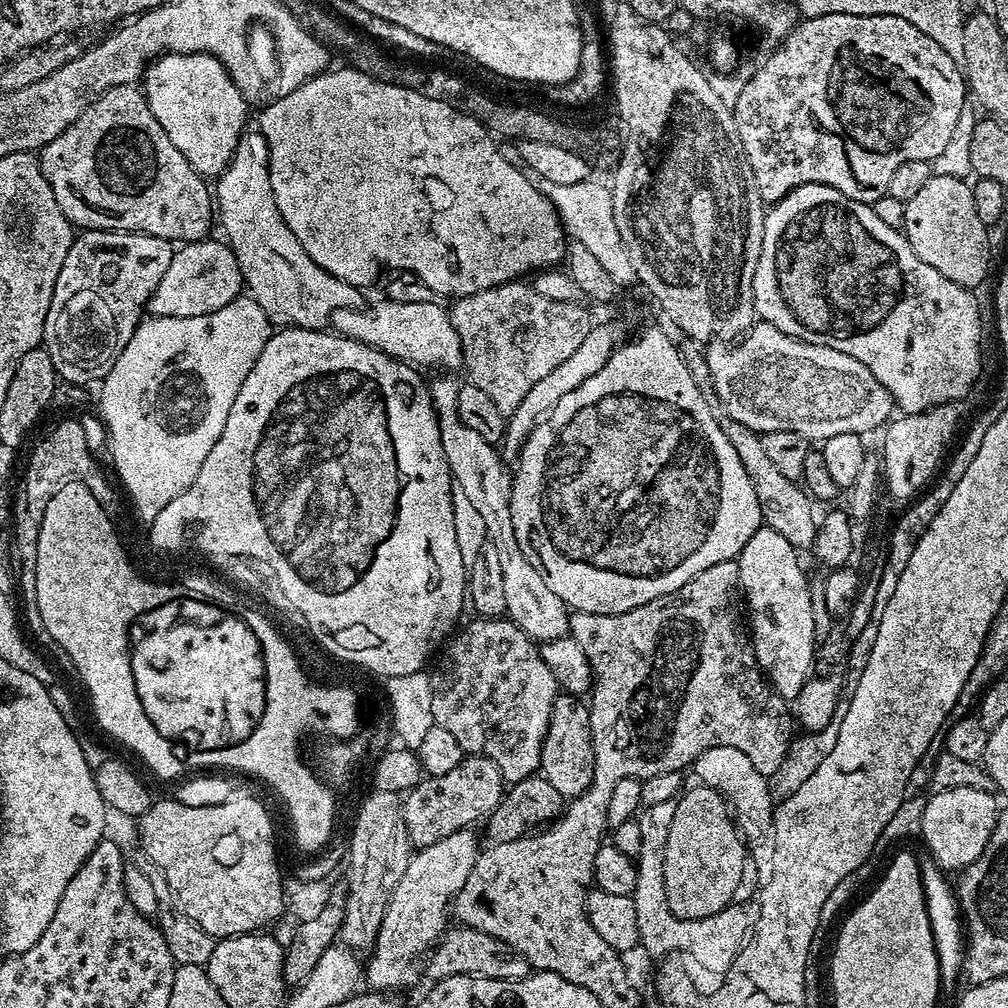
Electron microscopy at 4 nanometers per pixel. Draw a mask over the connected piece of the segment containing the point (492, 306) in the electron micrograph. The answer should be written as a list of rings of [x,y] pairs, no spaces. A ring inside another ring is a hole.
[[[524,282],[499,284],[473,296],[461,296],[453,304],[450,315],[454,330],[458,330],[458,338],[462,342],[467,379],[476,384],[478,390],[486,390],[494,406],[498,406],[498,410],[506,414],[514,411],[522,398],[526,398],[526,394],[530,394],[530,390],[538,382],[542,382],[546,374],[550,374],[550,370],[562,366],[562,362],[566,362],[566,358],[570,358],[570,354],[578,350],[578,346],[586,339],[586,334],[590,334],[594,323],[593,317],[588,317],[588,308],[585,305],[543,297]]]

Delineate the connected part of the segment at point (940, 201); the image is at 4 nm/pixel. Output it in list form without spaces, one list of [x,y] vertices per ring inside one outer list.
[[[933,174],[922,190],[907,200],[904,209],[906,218],[902,231],[914,254],[918,254],[926,266],[934,266],[938,274],[950,278],[950,282],[958,282],[969,290],[975,289],[975,284],[981,282],[986,272],[990,232],[982,218],[978,218],[978,210],[974,210],[969,181]]]

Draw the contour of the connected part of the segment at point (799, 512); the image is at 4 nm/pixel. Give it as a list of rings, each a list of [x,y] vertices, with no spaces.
[[[725,419],[720,429],[722,434],[726,434],[730,446],[734,446],[734,454],[738,454],[750,478],[750,486],[754,486],[761,521],[767,527],[778,530],[778,534],[782,534],[782,538],[786,538],[786,542],[790,542],[798,550],[811,549],[816,542],[818,527],[818,512],[816,516],[815,510],[812,509],[814,501],[811,495],[797,481],[786,478],[786,474],[779,472],[778,466],[774,466],[774,462],[766,455],[766,449],[757,433],[730,419]]]

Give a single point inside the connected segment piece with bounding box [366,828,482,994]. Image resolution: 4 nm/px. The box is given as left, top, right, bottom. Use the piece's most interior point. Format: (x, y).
(414, 919)

